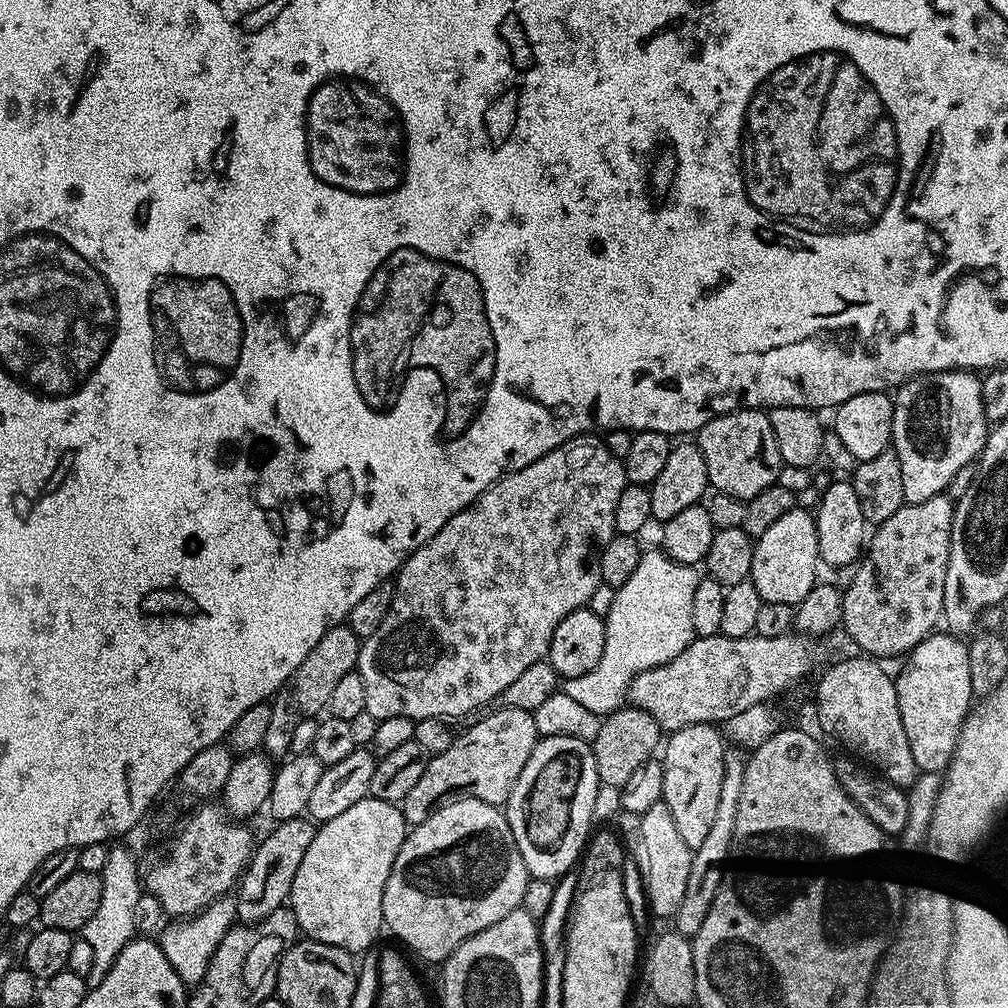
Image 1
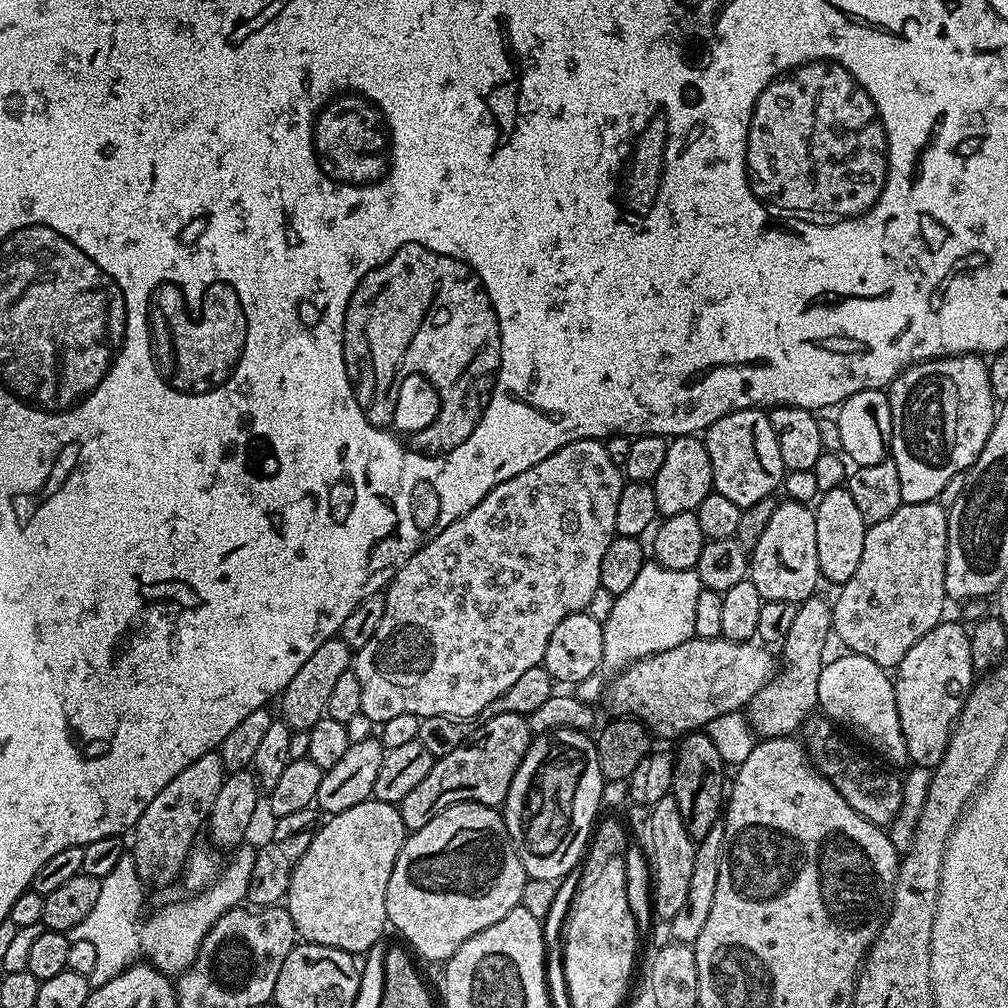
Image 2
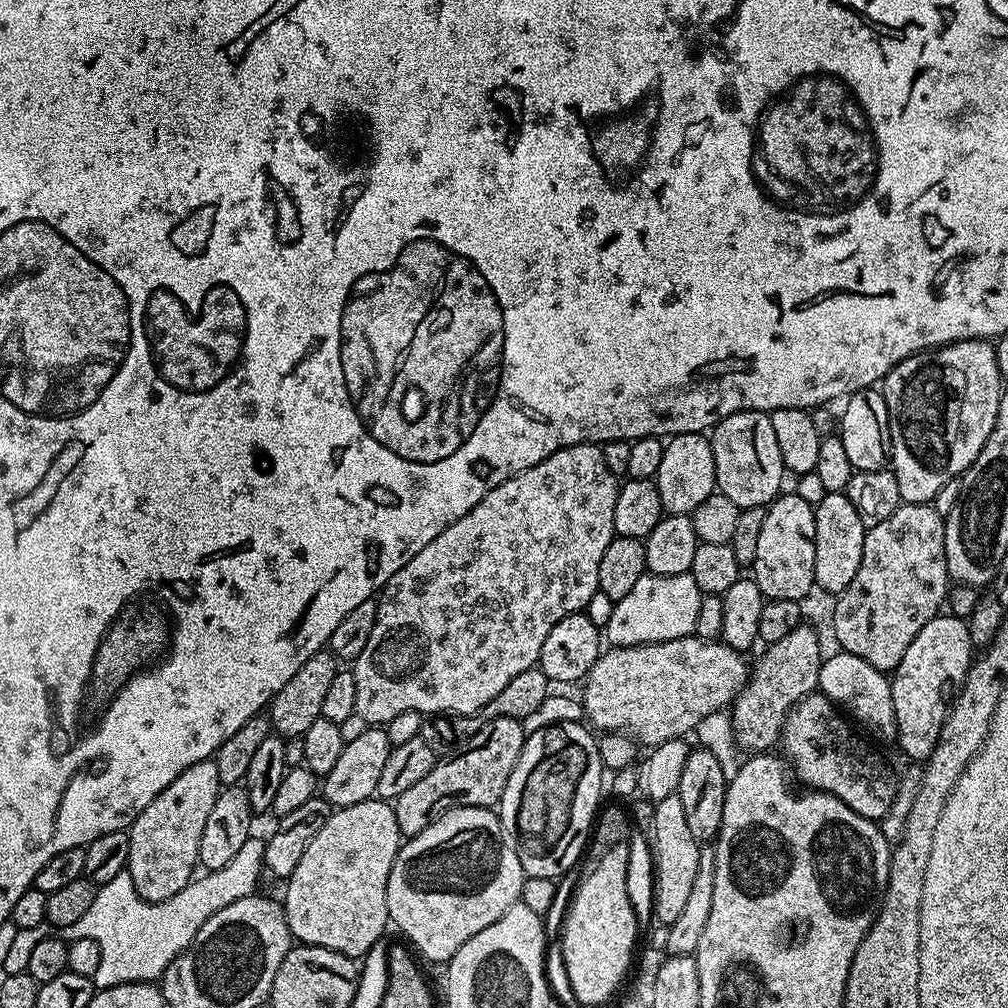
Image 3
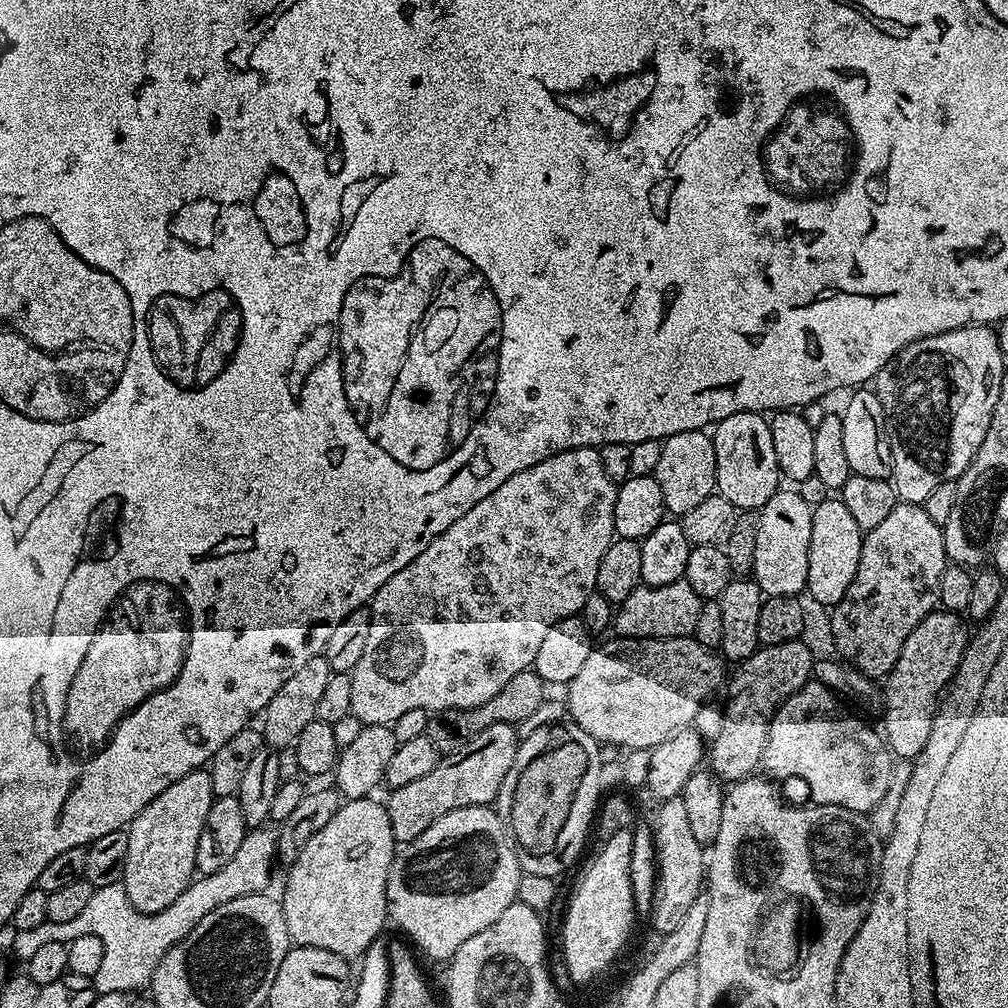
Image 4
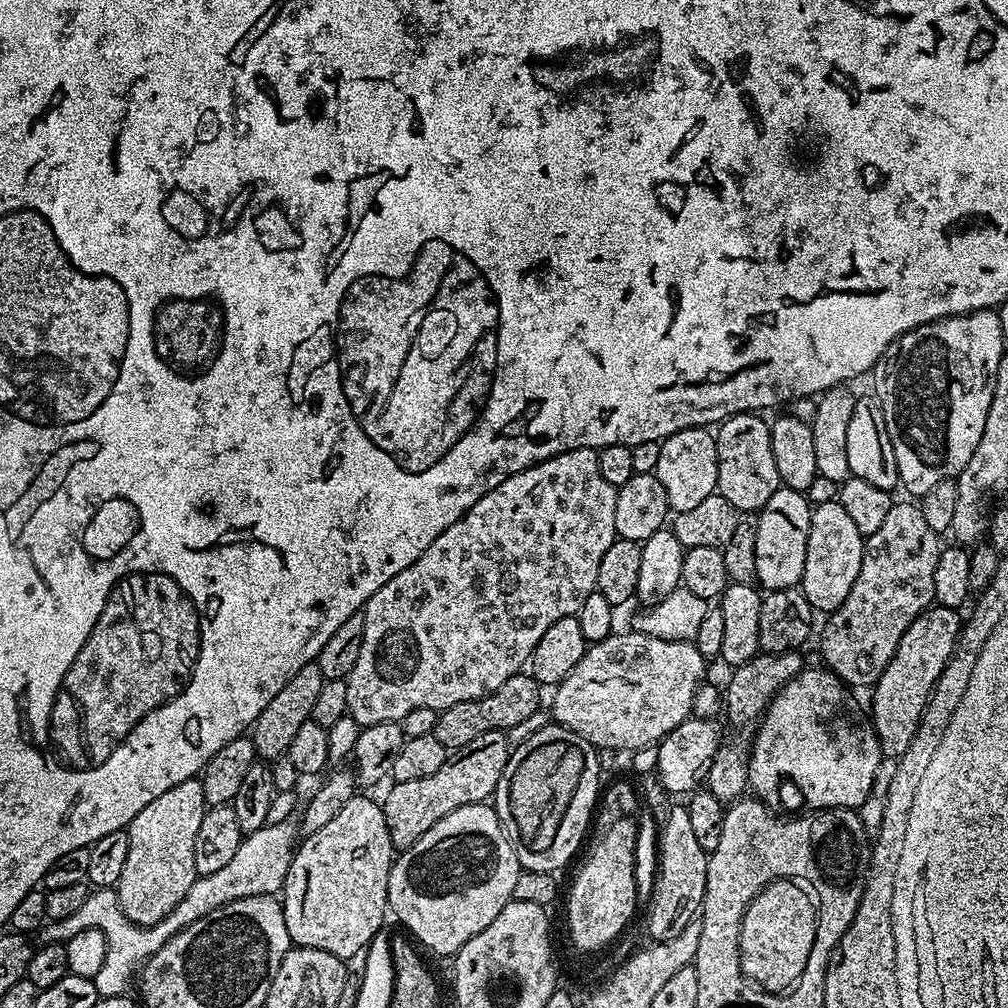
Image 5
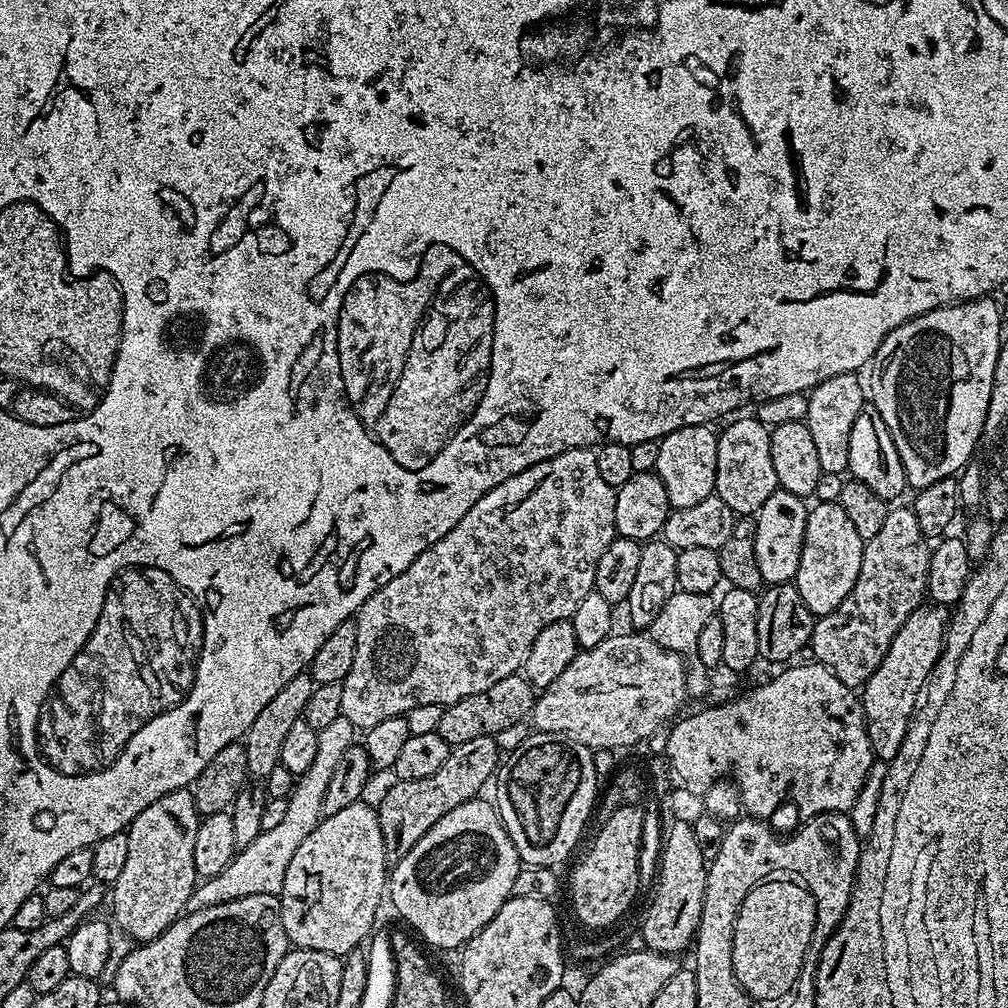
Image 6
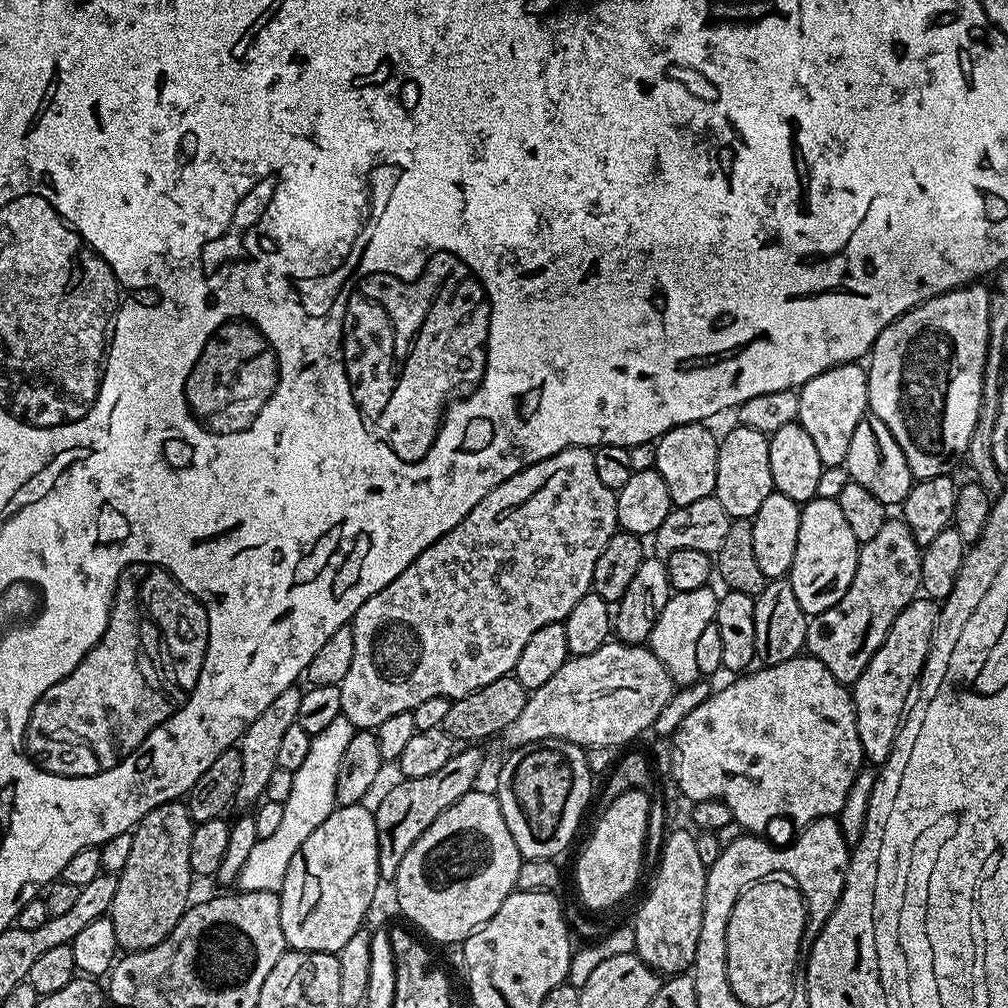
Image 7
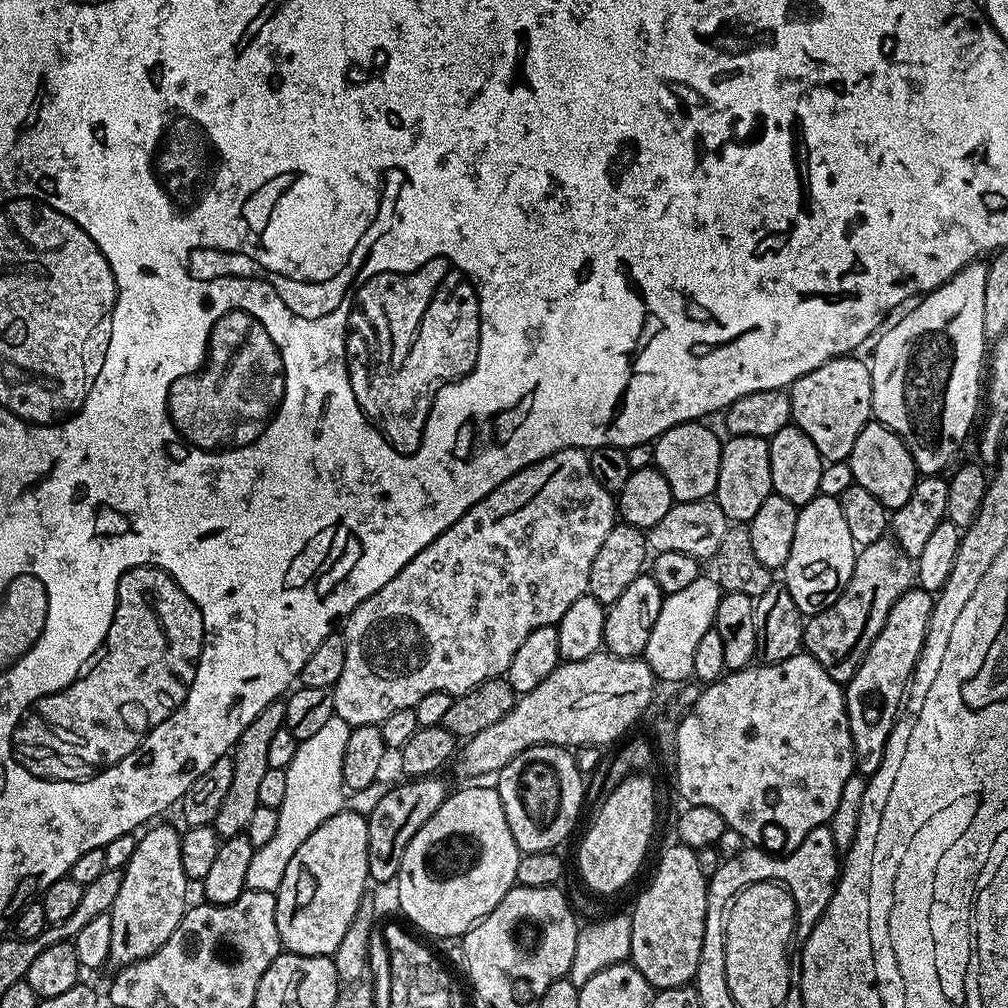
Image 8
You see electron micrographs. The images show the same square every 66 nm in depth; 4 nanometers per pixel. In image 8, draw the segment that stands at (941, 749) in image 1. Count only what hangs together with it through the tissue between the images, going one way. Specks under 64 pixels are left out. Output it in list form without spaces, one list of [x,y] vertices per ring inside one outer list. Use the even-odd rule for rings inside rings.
[[[919,586],[908,588],[906,594],[890,606],[890,614],[886,614],[886,622],[878,638],[874,638],[870,650],[866,650],[866,658],[862,658],[854,678],[850,678],[844,688],[850,738],[854,742],[855,771],[865,778],[873,776],[878,766],[882,766],[890,730],[902,711],[912,671],[922,654],[933,603],[933,593]]]

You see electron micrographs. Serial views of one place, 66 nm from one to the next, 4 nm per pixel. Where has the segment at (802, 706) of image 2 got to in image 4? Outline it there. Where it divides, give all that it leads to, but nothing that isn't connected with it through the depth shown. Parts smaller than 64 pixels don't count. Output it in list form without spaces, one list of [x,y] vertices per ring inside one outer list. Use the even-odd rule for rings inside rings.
[[[799,639],[765,644],[750,654],[750,658],[735,665],[736,673],[733,676],[731,673],[726,684],[728,701],[722,704],[722,731],[718,733],[718,738],[710,741],[706,752],[707,763],[712,763],[710,771],[717,780],[744,780],[761,767],[764,748],[768,745],[768,731],[776,712],[786,702],[786,698],[793,696],[803,684],[813,679],[812,648],[804,643],[803,639]]]

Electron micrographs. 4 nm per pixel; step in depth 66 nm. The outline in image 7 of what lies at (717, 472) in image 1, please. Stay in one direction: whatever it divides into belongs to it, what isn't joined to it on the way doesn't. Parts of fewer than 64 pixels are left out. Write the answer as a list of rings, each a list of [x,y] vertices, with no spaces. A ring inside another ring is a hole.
[[[735,426],[719,437],[718,474],[715,497],[722,502],[722,510],[730,518],[746,520],[758,514],[758,506],[774,491],[770,474],[770,446],[768,437],[758,430]]]

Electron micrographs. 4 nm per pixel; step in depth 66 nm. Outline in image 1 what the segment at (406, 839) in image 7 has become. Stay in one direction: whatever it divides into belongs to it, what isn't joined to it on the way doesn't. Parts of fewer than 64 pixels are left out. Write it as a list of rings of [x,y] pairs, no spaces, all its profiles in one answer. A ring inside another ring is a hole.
[[[517,708],[489,711],[487,715],[461,736],[459,733],[442,754],[429,759],[422,778],[402,801],[404,821],[410,826],[426,822],[430,814],[455,800],[478,798],[487,804],[507,805],[514,782],[518,782],[518,774],[522,774],[522,766],[526,766],[538,739],[535,718],[533,713]]]

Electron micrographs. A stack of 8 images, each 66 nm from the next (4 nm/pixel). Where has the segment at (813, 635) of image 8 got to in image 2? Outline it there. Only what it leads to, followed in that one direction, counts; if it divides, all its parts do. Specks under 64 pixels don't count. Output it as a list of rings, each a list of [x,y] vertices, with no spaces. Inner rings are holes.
[[[936,500],[930,502],[922,502],[921,504],[901,504],[898,510],[894,510],[894,514],[890,514],[890,518],[886,518],[882,522],[871,525],[864,533],[864,545],[862,546],[862,559],[858,562],[858,570],[854,570],[854,575],[839,585],[837,596],[832,600],[832,630],[835,639],[840,639],[845,644],[845,649],[854,654],[862,654],[862,658],[870,658],[870,662],[878,662],[878,666],[882,666],[885,670],[895,669],[897,664],[902,662],[902,658],[906,658],[910,646],[914,646],[914,642],[918,642],[918,638],[922,638],[930,630],[937,628],[945,619],[944,604],[946,605],[946,597],[944,594],[944,583],[946,582],[946,558],[948,557],[948,509]]]

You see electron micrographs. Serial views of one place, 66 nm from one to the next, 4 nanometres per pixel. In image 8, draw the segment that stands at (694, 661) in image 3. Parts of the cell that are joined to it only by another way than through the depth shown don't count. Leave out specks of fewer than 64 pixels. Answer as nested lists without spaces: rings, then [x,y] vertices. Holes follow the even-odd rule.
[[[601,650],[590,658],[582,658],[582,662],[562,662],[546,682],[523,693],[506,718],[467,737],[454,765],[464,776],[491,777],[518,758],[522,750],[534,746],[553,744],[575,750],[588,744],[615,745],[625,735],[623,732],[634,727],[636,719],[651,706],[655,692],[658,692],[658,681],[648,661],[643,658],[622,658]]]

